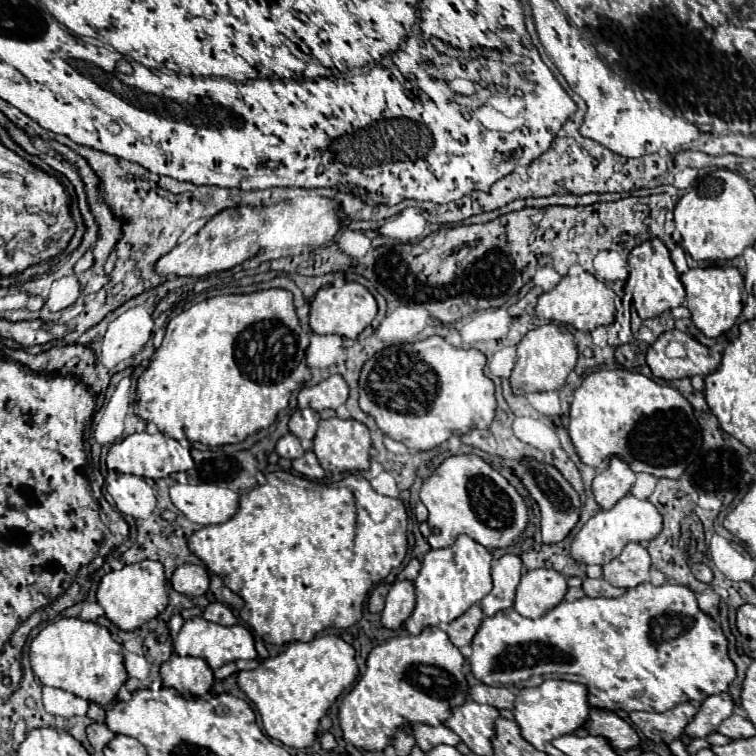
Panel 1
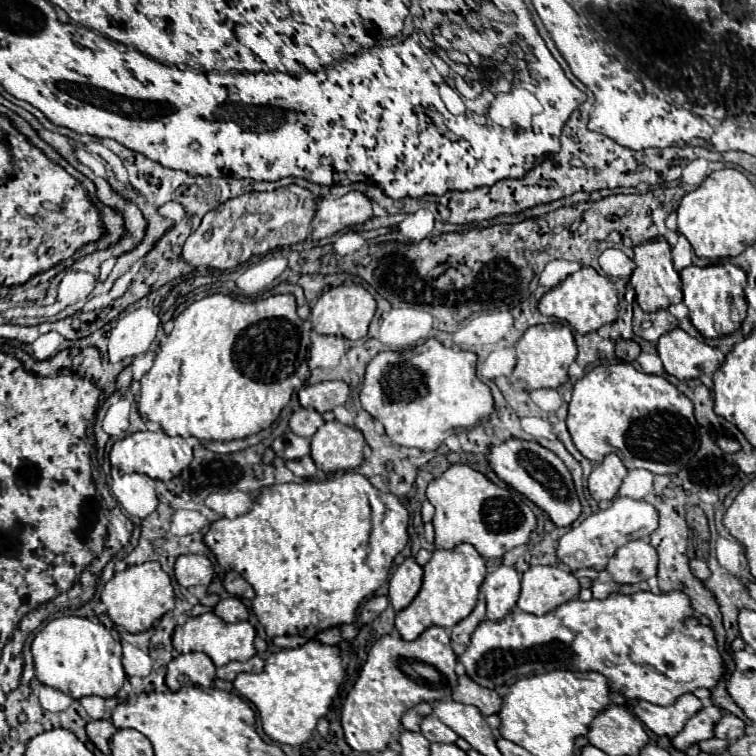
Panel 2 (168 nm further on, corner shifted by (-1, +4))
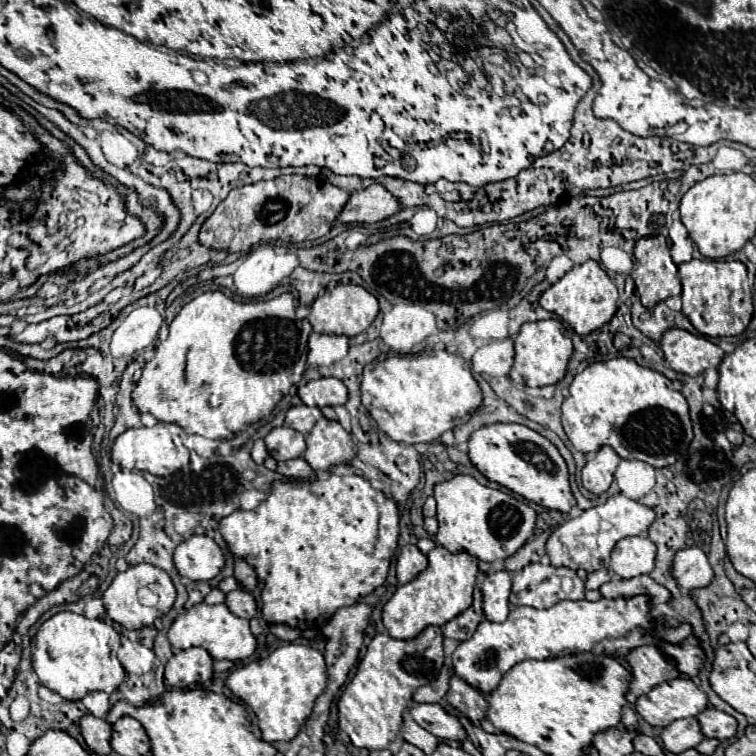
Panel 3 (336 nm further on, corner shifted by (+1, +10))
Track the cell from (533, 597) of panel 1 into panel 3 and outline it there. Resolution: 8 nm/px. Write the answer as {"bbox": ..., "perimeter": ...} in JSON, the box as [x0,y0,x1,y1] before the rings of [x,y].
{"bbox":[509,564,585,608],"perimeter":[[[529,564],[513,576],[509,602],[533,608],[551,608],[561,600],[583,600],[585,582],[569,568]]]}

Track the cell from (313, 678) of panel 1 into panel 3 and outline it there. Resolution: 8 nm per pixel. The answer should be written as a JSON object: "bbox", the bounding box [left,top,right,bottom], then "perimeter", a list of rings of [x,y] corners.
{"bbox":[227,644,327,742],"perimeter":[[[283,644],[267,658],[237,666],[227,678],[227,688],[245,702],[259,720],[261,740],[289,742],[297,736],[301,724],[311,714],[315,698],[327,686],[327,668],[323,654],[307,644]]]}

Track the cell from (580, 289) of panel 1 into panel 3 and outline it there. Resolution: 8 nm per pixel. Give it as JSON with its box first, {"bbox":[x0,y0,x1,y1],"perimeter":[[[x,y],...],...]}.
{"bbox":[539,260,618,336],"perimeter":[[[587,260],[579,266],[573,266],[559,282],[547,288],[541,294],[539,304],[541,308],[561,316],[561,320],[565,320],[579,336],[585,336],[593,330],[599,330],[613,318],[613,314],[618,310],[617,298],[617,286],[607,276],[607,272],[595,260]]]}

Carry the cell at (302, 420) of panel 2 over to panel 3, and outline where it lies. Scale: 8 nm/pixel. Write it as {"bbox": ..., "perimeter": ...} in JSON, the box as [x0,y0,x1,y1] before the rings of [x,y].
{"bbox":[285,406,323,434],"perimeter":[[[293,406],[285,414],[285,424],[301,434],[307,434],[317,420],[321,420],[323,414],[319,408],[309,408],[309,406]]]}

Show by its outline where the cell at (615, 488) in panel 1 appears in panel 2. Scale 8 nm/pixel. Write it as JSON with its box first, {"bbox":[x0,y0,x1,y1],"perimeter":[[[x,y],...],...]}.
{"bbox":[589,454,627,500],"perimeter":[[[607,454],[601,464],[595,466],[595,470],[589,476],[589,492],[591,496],[601,500],[613,500],[619,492],[619,486],[623,484],[623,478],[627,476],[625,464],[619,460],[617,454]]]}

